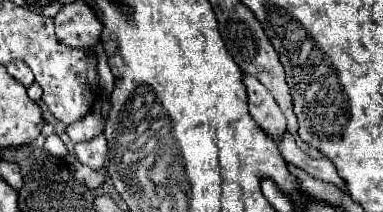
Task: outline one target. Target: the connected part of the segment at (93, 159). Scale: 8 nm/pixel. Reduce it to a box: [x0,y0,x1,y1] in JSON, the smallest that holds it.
[74,134,108,170]

